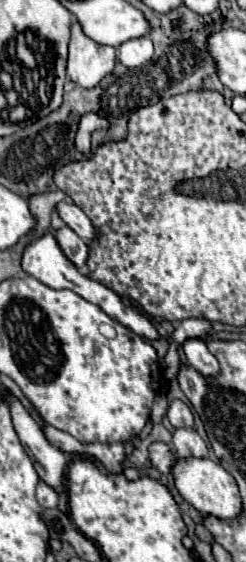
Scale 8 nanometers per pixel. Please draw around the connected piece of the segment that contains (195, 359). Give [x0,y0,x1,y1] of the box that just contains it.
[182,338,218,374]

